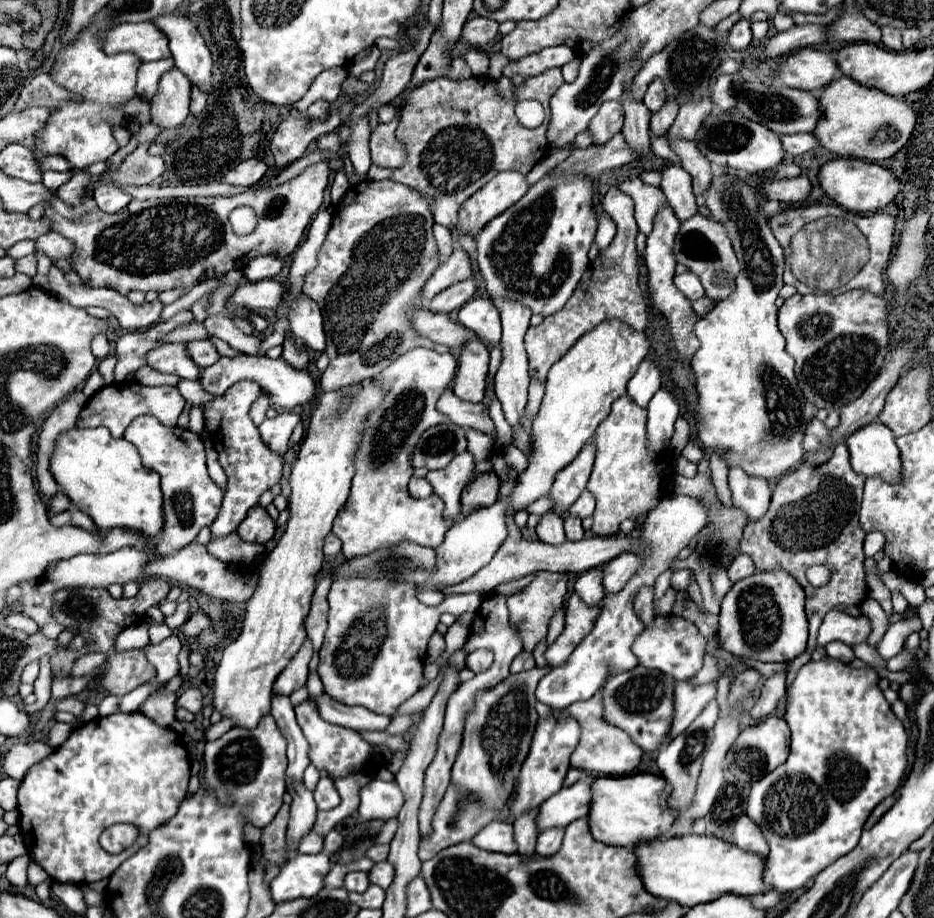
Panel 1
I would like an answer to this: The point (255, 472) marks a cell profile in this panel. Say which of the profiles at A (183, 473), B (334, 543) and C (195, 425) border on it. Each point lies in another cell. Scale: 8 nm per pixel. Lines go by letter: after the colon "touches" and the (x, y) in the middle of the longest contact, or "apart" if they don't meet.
A: touches (219, 508)
B: apart
C: touches (203, 421)

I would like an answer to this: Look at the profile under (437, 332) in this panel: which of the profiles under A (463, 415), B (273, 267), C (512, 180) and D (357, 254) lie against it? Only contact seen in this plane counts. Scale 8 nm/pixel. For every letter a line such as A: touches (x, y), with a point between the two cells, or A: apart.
A: apart
B: apart
C: apart
D: touches (417, 330)

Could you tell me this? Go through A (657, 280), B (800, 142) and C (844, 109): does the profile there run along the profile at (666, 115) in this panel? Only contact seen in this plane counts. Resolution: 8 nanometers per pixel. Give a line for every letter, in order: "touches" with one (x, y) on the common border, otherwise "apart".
A: apart
B: apart
C: apart

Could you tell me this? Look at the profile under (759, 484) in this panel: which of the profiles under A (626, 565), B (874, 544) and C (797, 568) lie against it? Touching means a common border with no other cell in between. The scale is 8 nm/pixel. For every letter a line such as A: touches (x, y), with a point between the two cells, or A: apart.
A: apart
B: apart
C: touches (767, 508)

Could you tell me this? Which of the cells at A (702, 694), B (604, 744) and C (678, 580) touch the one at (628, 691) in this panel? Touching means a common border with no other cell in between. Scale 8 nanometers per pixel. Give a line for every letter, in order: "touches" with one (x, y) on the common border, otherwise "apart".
A: touches (673, 711)
B: touches (618, 727)
C: apart

